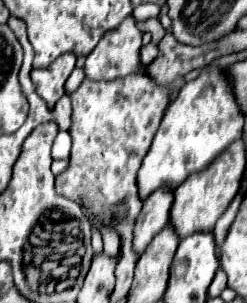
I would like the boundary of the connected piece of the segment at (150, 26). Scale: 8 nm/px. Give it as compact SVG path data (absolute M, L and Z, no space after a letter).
M148 18L148 20L142 20L142 22L138 22L138 28L142 30L142 32L150 32L152 34L152 42L154 44L158 44L160 42L160 38L164 36L164 28L162 28L162 24L158 22L158 18Z

